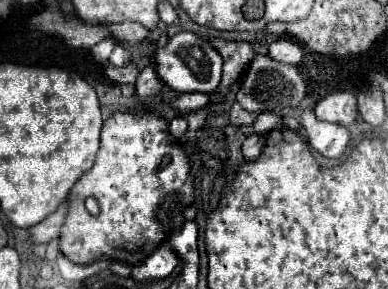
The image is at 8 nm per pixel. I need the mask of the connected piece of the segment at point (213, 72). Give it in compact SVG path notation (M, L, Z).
M191 31L175 33L173 37L167 39L165 47L157 47L157 43L141 43L139 55L155 63L157 77L163 81L167 89L175 93L191 93L191 91L213 93L219 87L223 59L207 39L201 39Z

